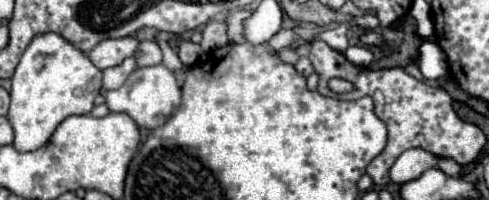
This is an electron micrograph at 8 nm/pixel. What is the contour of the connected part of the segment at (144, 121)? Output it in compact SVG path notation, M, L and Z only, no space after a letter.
M164 65L154 67L138 67L130 73L126 83L120 89L106 93L106 105L112 113L128 113L138 127L156 129L168 121L168 117L180 107L180 87L176 77Z

